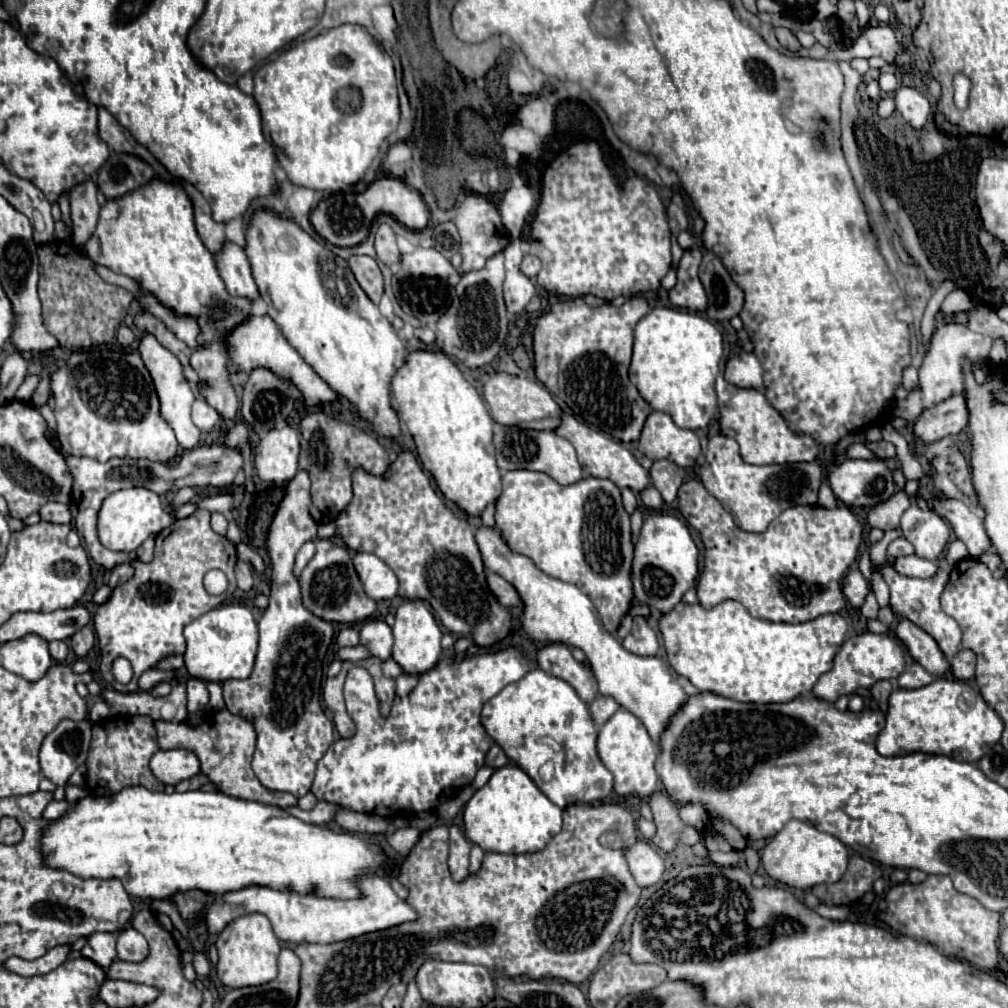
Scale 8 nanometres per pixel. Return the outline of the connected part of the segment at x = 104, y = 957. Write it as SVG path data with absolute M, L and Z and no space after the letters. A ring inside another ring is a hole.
M94 933L82 949L82 957L108 969L116 961L116 937L114 933Z

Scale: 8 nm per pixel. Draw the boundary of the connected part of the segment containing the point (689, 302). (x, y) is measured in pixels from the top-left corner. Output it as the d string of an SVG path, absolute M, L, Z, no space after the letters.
M698 247L686 249L680 265L676 285L668 291L668 299L672 305L688 309L688 311L706 311L706 293L698 279L698 265L702 261L702 253Z

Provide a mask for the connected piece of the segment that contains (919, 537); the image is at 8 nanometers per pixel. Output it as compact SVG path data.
M916 505L902 513L900 529L902 537L914 545L914 555L928 561L938 561L952 537L950 527L934 511L924 511Z

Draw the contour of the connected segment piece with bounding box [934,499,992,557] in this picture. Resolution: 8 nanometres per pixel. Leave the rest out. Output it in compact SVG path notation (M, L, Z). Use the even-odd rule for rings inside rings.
M934 499L936 511L946 517L952 525L954 535L968 547L972 557L980 557L990 551L992 541L988 539L984 519L962 503L960 499Z

